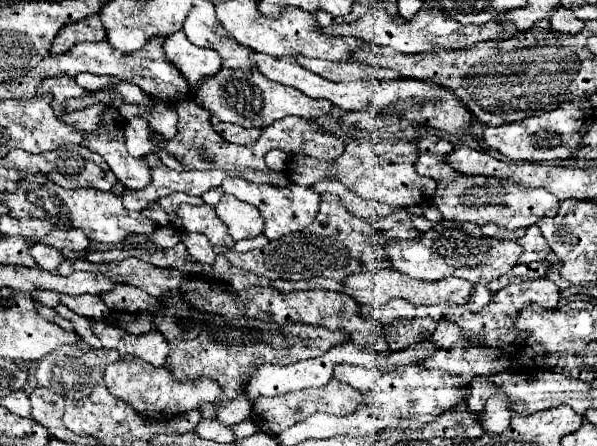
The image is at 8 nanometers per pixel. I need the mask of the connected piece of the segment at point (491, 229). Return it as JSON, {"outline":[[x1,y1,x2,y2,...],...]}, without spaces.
{"outline":[[485,224,483,226,483,232,487,236,501,238,501,240,517,240,517,238,525,236,525,228,517,228,517,230,511,230,509,232,509,228,503,228,503,226,497,226,497,224]]}

